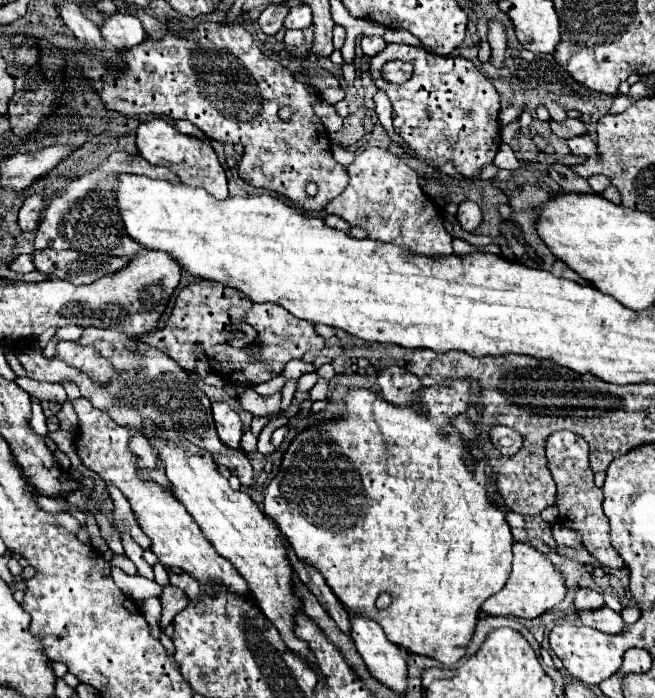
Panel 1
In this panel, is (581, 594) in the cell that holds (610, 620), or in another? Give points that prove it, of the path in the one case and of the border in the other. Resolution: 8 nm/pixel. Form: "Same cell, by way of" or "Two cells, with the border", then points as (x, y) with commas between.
Two cells, with the border (578, 612), (580, 612), (581, 610), (595, 611), (605, 606)

